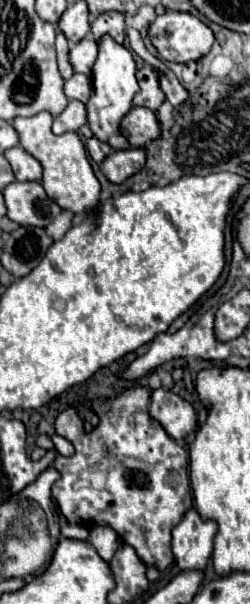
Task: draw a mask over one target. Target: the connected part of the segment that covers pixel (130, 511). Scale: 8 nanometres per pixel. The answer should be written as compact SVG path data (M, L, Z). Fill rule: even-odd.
M143 387L123 391L123 395L113 401L95 401L91 407L99 415L101 423L91 433L83 431L81 417L73 407L57 417L57 433L73 443L75 455L59 455L55 459L53 465L59 469L61 479L53 485L53 499L57 499L59 511L69 523L113 527L123 543L129 543L137 551L145 565L153 565L163 571L173 563L171 529L193 507L193 499L187 453L165 433L161 423L149 415L149 401L151 393ZM99 457L107 457L105 489L75 489L77 469L99 471L103 467Z

